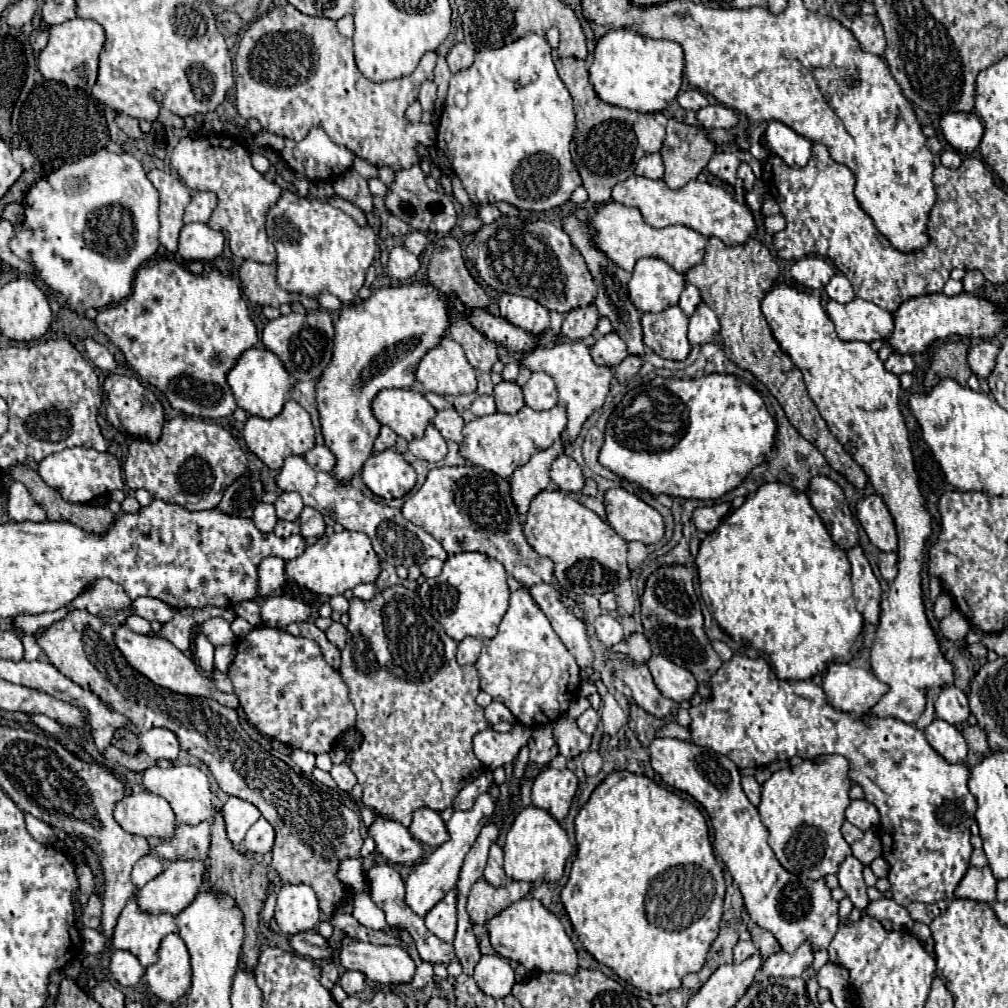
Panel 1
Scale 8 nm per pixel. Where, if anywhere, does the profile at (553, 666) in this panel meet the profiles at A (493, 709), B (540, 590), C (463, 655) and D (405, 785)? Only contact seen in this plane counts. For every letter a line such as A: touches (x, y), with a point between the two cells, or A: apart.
A: touches (506, 707)
B: touches (552, 626)
C: touches (479, 653)
D: touches (478, 675)

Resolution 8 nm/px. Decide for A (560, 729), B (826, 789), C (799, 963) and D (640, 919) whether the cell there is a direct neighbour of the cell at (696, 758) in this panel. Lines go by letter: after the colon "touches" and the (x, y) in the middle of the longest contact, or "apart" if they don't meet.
A: apart
B: touches (777, 857)
C: touches (798, 948)
D: touches (713, 850)

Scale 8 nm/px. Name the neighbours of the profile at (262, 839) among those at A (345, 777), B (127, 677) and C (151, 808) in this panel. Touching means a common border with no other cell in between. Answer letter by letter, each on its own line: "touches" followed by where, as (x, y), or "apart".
A: apart
B: touches (273, 828)
C: apart

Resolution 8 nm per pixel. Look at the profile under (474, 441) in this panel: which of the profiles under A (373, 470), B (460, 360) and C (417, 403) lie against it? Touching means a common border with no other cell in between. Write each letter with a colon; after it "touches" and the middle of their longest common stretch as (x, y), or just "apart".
A: apart
B: apart
C: apart

